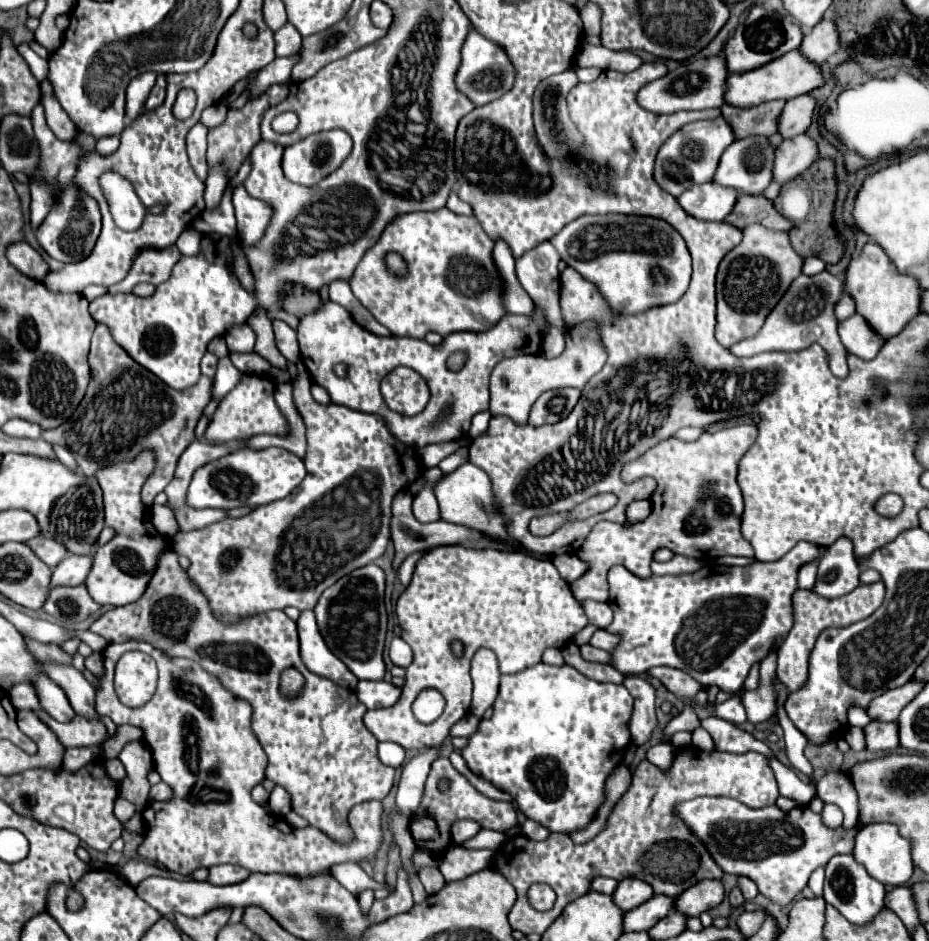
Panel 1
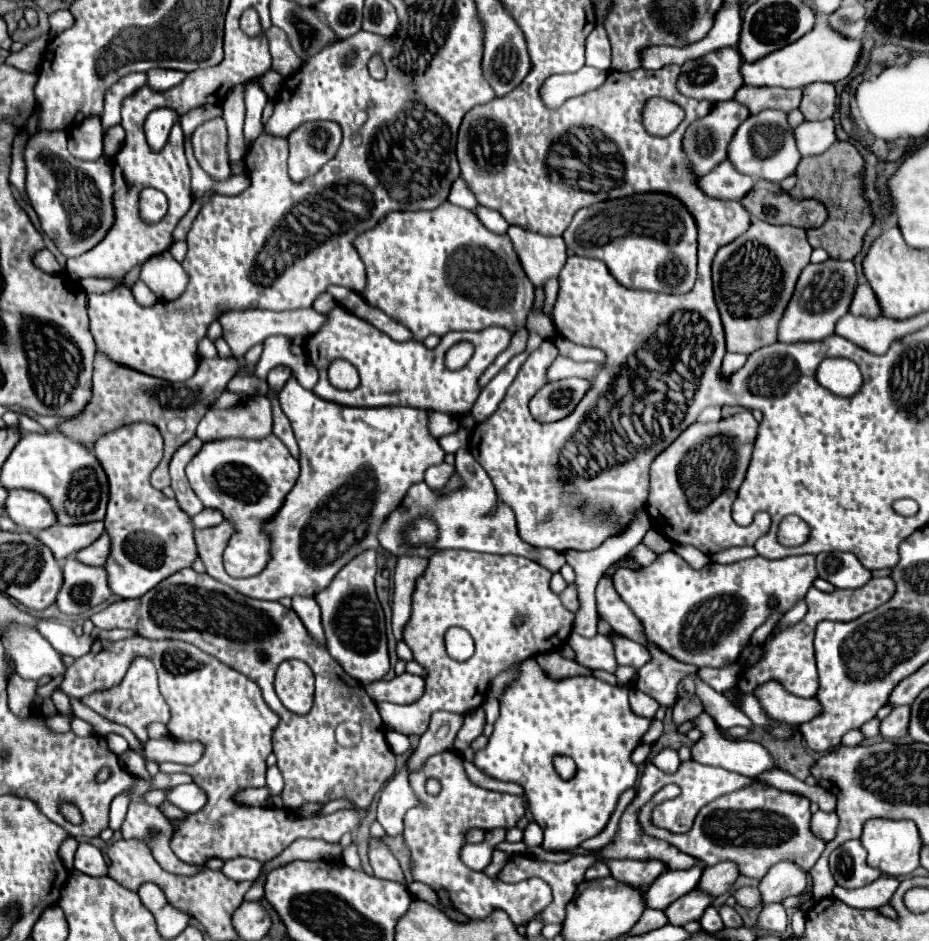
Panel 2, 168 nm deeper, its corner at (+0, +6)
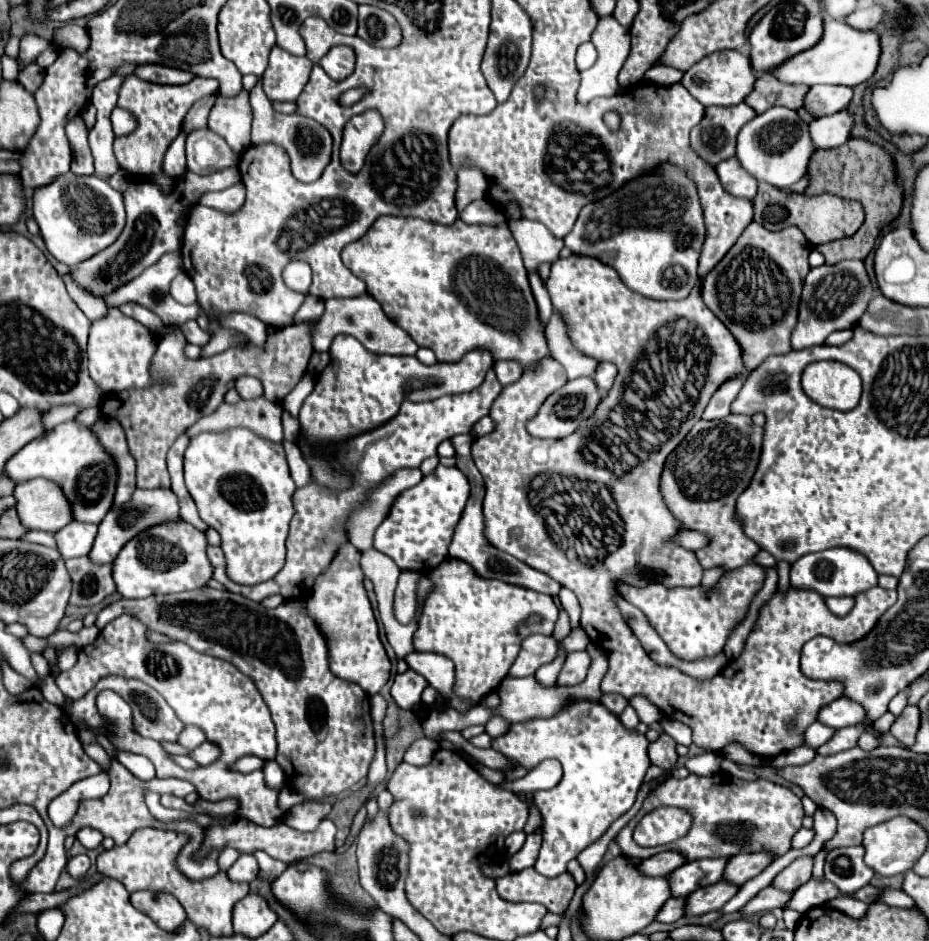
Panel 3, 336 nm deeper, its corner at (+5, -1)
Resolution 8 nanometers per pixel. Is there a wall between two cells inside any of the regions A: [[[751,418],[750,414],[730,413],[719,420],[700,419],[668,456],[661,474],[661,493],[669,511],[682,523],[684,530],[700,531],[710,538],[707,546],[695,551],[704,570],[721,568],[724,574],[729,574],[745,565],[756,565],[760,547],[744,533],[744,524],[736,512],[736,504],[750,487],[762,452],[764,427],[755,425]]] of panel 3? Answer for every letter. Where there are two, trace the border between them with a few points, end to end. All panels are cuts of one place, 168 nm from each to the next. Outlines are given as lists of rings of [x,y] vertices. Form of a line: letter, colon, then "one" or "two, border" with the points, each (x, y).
A: one

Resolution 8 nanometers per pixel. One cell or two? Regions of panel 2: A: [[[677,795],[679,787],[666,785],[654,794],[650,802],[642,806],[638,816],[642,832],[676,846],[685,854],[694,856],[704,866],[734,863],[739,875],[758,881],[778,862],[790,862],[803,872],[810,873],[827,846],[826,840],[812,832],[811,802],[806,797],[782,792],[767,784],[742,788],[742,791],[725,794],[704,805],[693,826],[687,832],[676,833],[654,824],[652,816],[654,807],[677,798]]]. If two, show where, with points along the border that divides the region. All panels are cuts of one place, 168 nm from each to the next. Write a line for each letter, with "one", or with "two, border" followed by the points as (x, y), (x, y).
A: one

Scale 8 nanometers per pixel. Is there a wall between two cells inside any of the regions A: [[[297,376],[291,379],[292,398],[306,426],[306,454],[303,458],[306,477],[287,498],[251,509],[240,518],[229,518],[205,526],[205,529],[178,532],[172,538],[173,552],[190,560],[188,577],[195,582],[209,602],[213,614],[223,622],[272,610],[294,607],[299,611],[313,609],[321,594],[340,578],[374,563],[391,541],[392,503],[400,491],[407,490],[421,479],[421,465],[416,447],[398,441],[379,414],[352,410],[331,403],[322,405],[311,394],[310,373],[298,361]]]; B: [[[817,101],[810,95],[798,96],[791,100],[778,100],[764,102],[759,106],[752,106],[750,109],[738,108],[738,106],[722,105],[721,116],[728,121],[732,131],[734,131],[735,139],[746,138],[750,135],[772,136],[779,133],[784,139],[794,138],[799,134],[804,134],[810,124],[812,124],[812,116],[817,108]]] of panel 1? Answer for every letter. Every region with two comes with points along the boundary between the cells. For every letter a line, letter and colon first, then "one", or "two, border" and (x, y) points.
A: one
B: two, border (786, 101), (778, 115), (778, 132)

